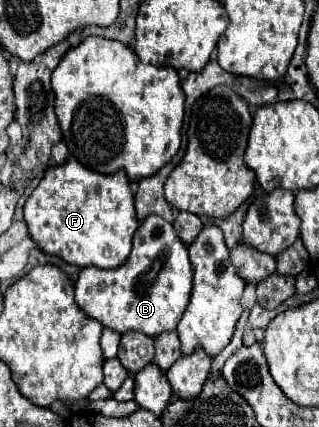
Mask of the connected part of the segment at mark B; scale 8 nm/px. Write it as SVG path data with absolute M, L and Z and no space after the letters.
M148 216L148 220L140 222L134 234L134 248L122 266L106 272L100 272L100 268L80 270L76 280L76 304L88 318L98 320L102 326L114 332L122 334L128 330L138 330L148 336L158 336L160 332L176 330L180 316L188 306L190 288L192 288L192 270L186 246L180 242L170 222L166 222L160 216Z

